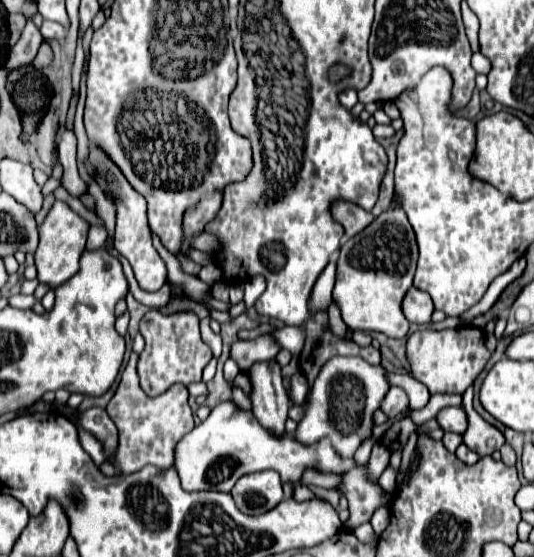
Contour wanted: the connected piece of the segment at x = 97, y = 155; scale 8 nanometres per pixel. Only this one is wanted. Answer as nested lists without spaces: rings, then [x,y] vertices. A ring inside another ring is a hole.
[[[95,144],[89,146],[89,156],[87,162],[93,166],[95,170],[95,182],[99,184],[99,188],[113,198],[115,210],[117,210],[117,226],[115,226],[115,248],[131,262],[135,278],[139,282],[139,286],[147,292],[155,292],[167,282],[167,266],[163,262],[163,258],[159,256],[159,252],[153,246],[153,238],[151,238],[151,228],[149,228],[149,220],[147,220],[147,202],[141,194],[137,194],[137,190],[133,190],[133,186],[127,182],[127,178],[123,176],[123,172],[117,168],[117,164]]]

